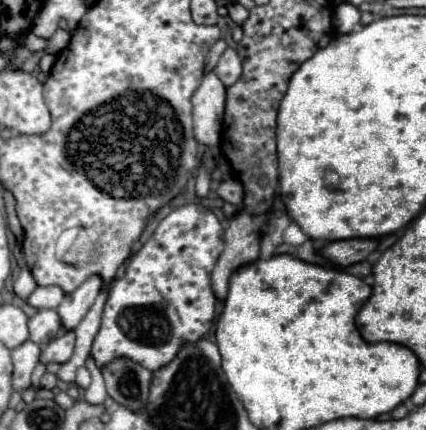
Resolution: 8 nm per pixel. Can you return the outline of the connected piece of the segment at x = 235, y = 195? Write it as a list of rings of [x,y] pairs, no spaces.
[[[230,178],[230,180],[222,180],[220,186],[218,186],[218,196],[224,200],[224,202],[230,202],[234,206],[240,206],[242,204],[242,198],[244,198],[244,188],[238,180]]]

